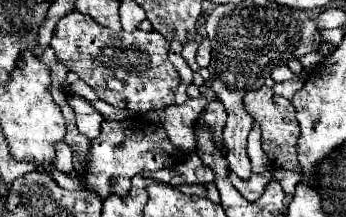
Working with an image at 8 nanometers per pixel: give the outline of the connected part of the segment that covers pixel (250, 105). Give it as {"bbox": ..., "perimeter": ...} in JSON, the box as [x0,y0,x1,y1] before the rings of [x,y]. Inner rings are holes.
{"bbox":[244,86,302,174],"perimeter":[[[262,86],[258,90],[252,90],[244,96],[244,106],[250,112],[250,116],[262,126],[262,150],[266,158],[270,160],[272,168],[284,168],[302,174],[302,166],[298,162],[298,152],[296,152],[296,140],[300,136],[296,112],[290,100],[280,98],[272,92],[272,88]]]}

